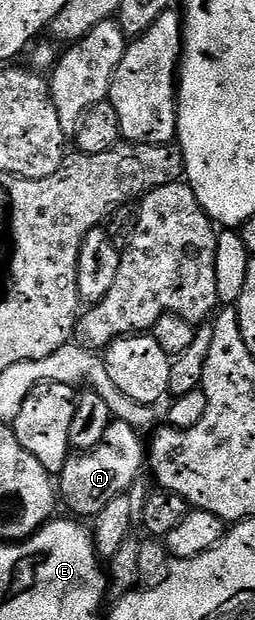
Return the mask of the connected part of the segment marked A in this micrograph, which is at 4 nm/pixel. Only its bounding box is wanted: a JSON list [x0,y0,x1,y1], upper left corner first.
[57,420,145,519]

